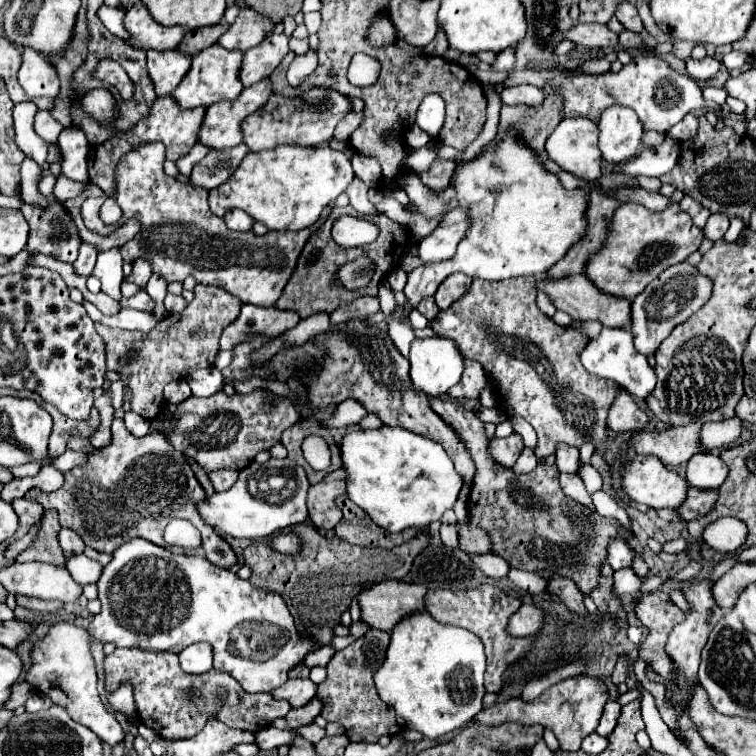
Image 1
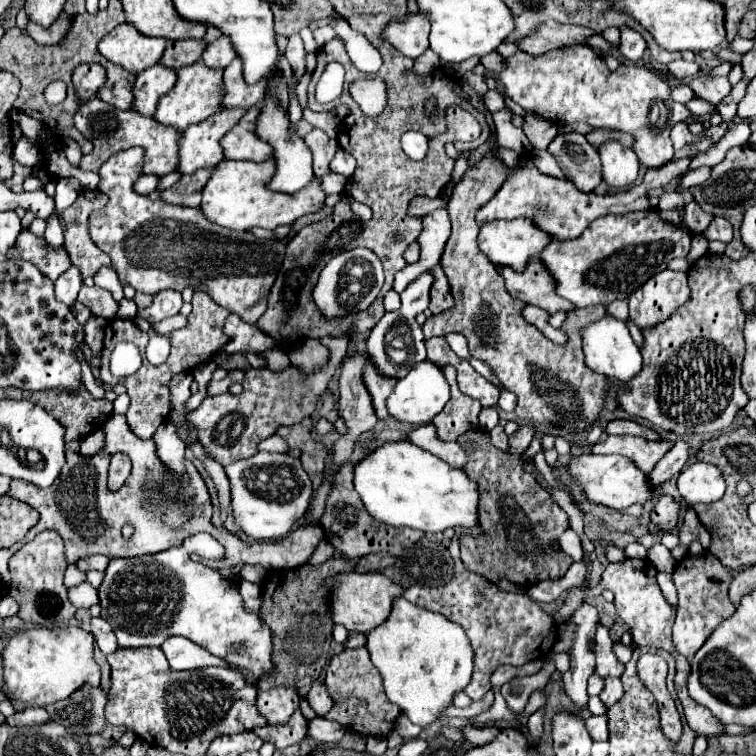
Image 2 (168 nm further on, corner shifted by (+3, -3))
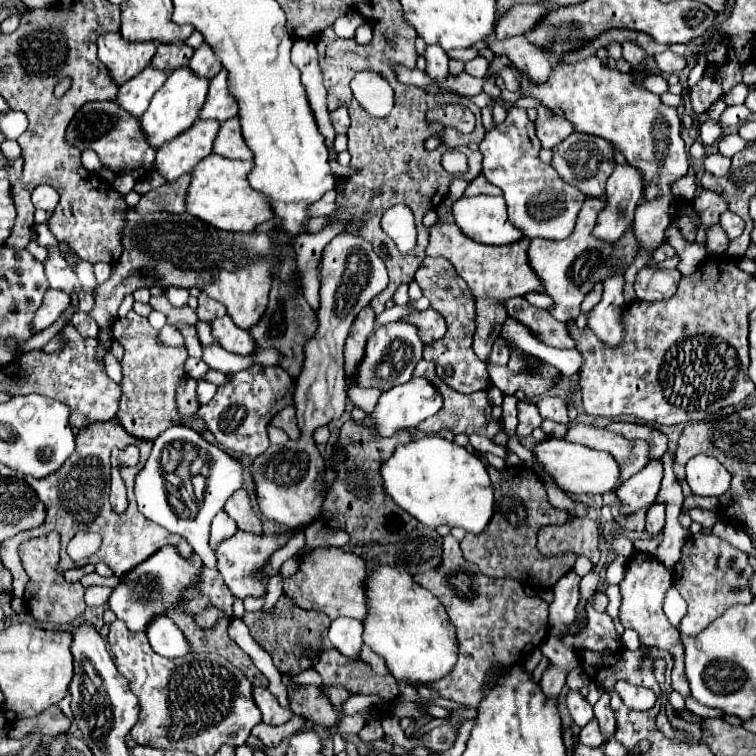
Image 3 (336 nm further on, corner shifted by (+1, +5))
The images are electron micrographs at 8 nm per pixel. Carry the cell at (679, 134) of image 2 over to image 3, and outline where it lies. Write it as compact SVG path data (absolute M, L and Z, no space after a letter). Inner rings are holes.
M744 104L729 106L720 118L720 125L723 133L729 133L727 132L727 128L732 129L738 127L751 115L752 112Z

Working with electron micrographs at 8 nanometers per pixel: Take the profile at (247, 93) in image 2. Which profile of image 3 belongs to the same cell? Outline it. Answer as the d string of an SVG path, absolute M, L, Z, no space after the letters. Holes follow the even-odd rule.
M222 70L212 82L210 82L210 90L206 96L206 104L200 110L200 120L216 120L216 122L224 122L228 118L234 118L238 114L238 106L234 102L234 98L228 94L226 88L226 78L228 72Z

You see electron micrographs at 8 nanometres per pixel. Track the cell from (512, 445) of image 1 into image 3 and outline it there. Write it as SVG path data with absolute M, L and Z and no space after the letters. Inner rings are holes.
M526 400L518 402L518 420L520 420L518 430L516 430L518 436L530 436L532 430L542 424L542 416L540 416L536 404L526 402Z

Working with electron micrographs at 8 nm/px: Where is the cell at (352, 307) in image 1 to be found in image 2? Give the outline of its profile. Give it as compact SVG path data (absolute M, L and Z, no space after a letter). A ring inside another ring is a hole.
M324 336L320 342L328 346L330 358L324 366L304 372L298 366L286 366L284 370L248 370L244 378L244 392L240 396L232 396L230 392L218 396L206 396L204 402L188 414L188 422L198 430L200 444L218 460L222 466L228 466L238 460L252 458L258 450L258 442L276 434L280 426L298 424L302 418L308 418L316 410L318 398L326 392L328 380L334 376L340 360L346 354L350 336Z

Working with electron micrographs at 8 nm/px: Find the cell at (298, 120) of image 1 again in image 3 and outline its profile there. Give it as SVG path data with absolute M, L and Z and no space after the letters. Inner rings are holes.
M230 118L230 120L222 122L218 136L214 140L212 152L222 158L230 158L230 160L252 160L252 152L242 138L238 118Z

